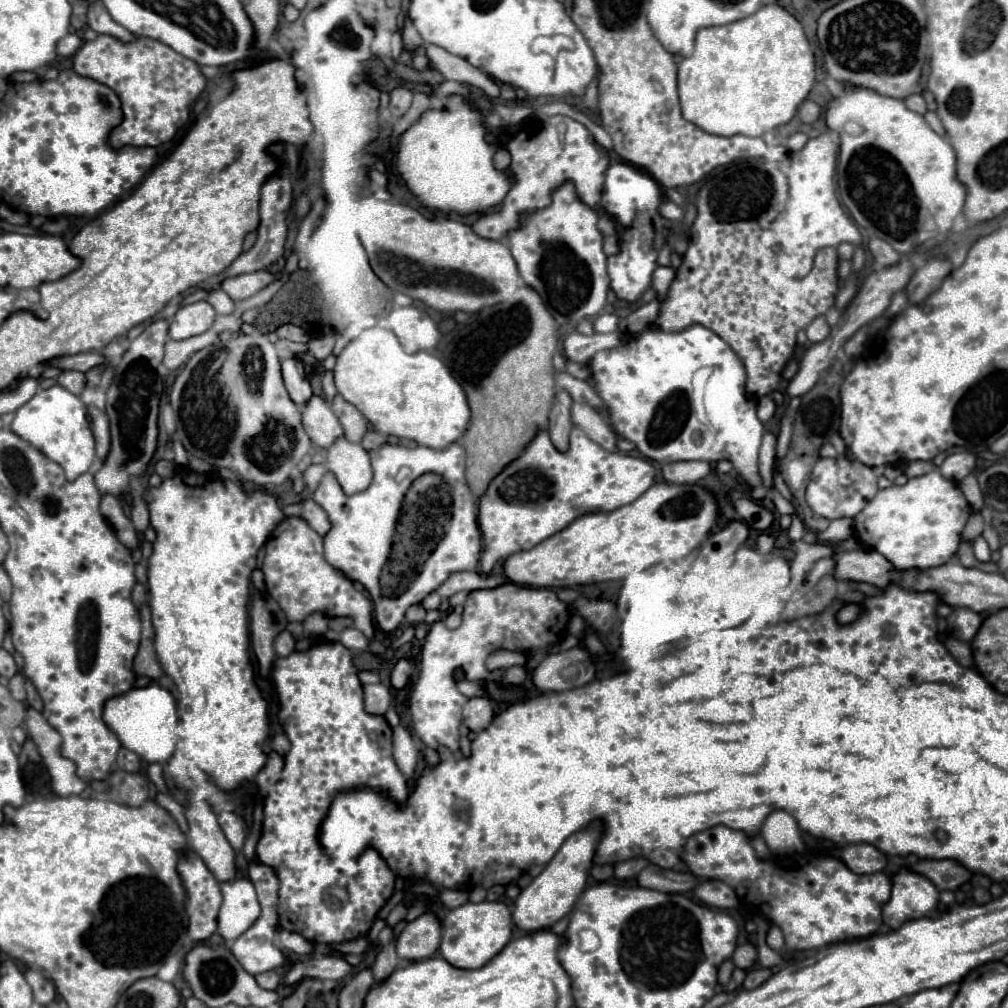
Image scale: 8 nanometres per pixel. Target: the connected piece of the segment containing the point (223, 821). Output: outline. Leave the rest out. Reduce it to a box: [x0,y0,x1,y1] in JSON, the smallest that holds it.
[219,811,247,851]

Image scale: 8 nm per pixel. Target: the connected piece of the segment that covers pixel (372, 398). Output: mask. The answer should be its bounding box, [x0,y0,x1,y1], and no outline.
[333,327,469,449]

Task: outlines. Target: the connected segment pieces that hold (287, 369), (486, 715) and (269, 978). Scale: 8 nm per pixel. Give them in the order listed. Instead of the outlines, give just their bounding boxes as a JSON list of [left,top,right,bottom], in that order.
[[281,359,313,405],[463,697,493,731],[255,971,281,989]]

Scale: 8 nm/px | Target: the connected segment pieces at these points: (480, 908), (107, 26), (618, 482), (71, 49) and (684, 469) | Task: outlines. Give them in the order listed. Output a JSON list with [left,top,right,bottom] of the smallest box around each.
[[439,901,511,969],[87,1,135,41],[477,427,655,575],[57,33,81,57],[661,461,711,483]]

